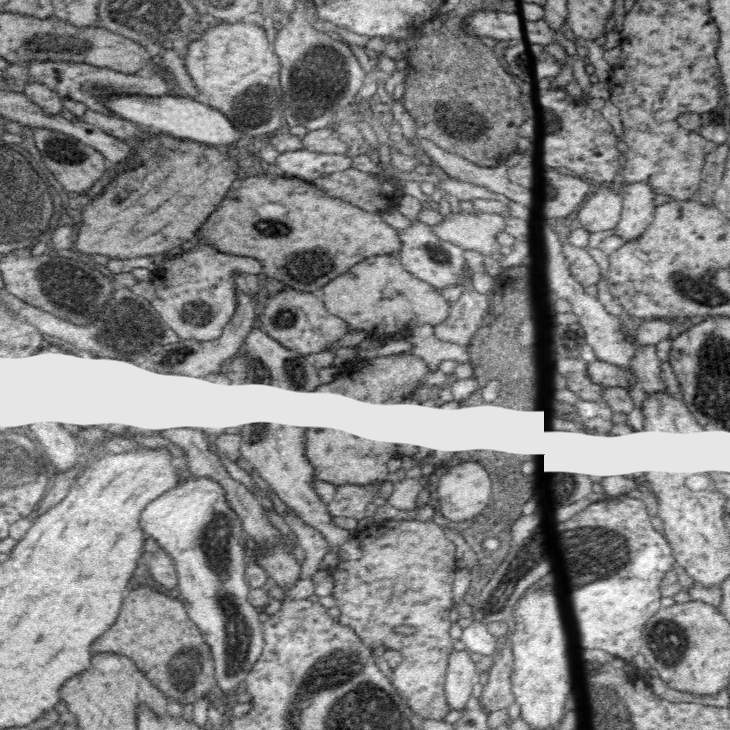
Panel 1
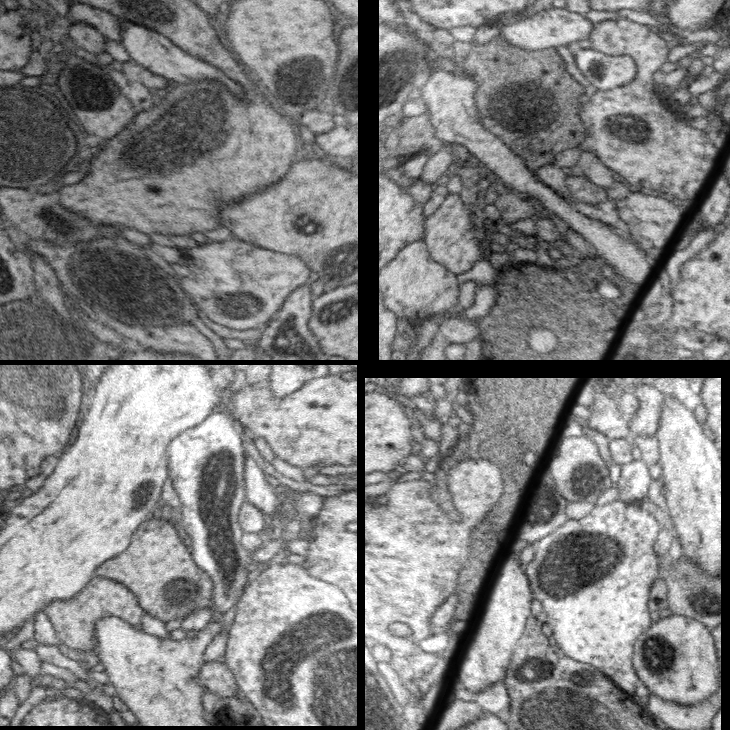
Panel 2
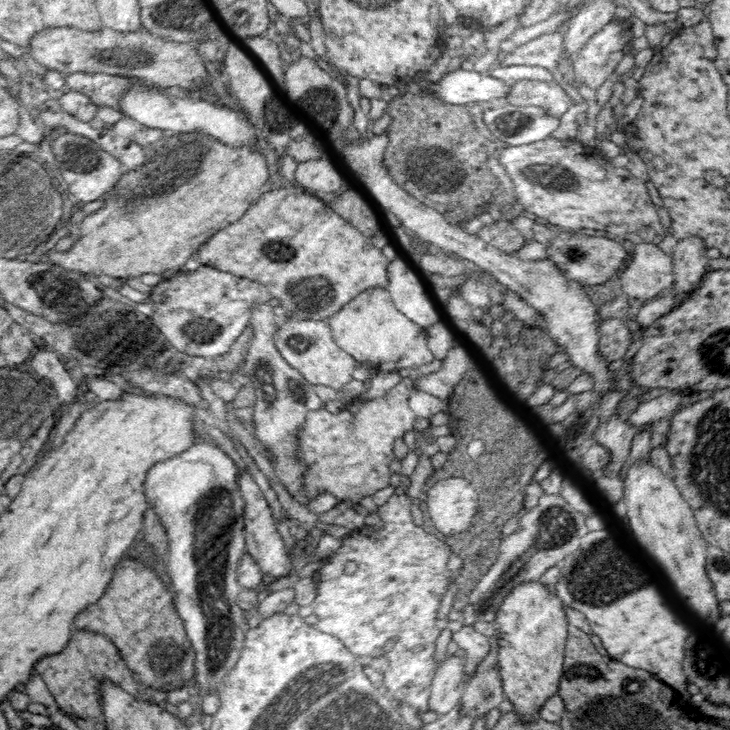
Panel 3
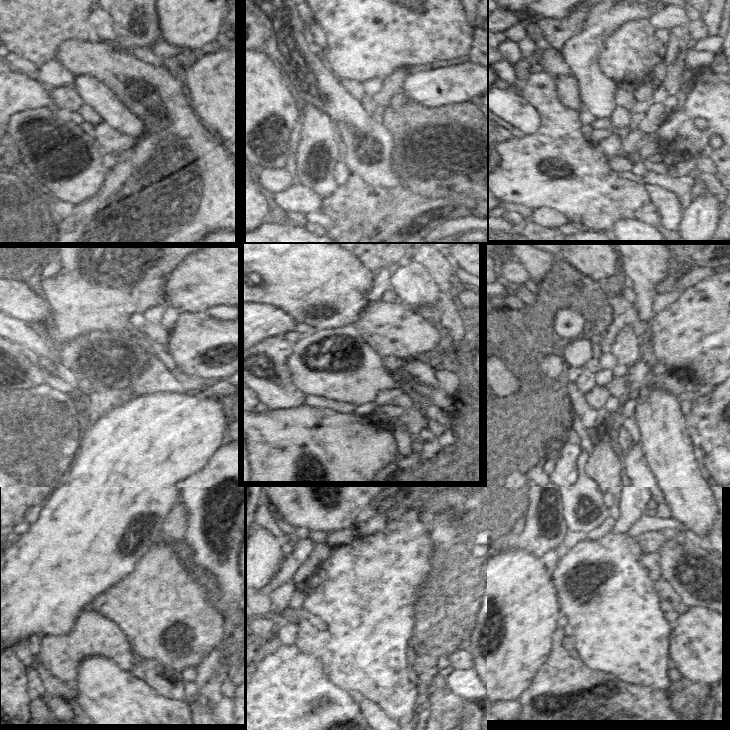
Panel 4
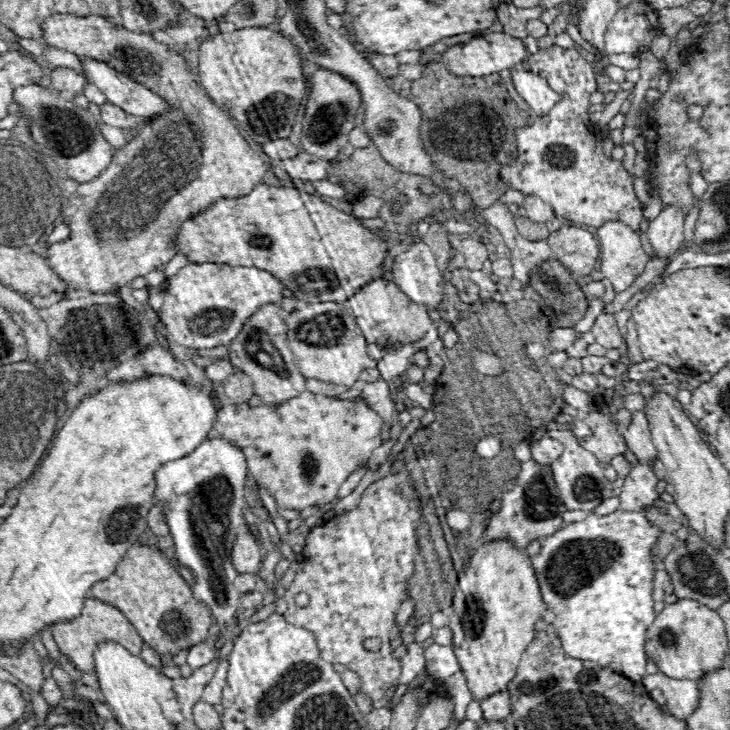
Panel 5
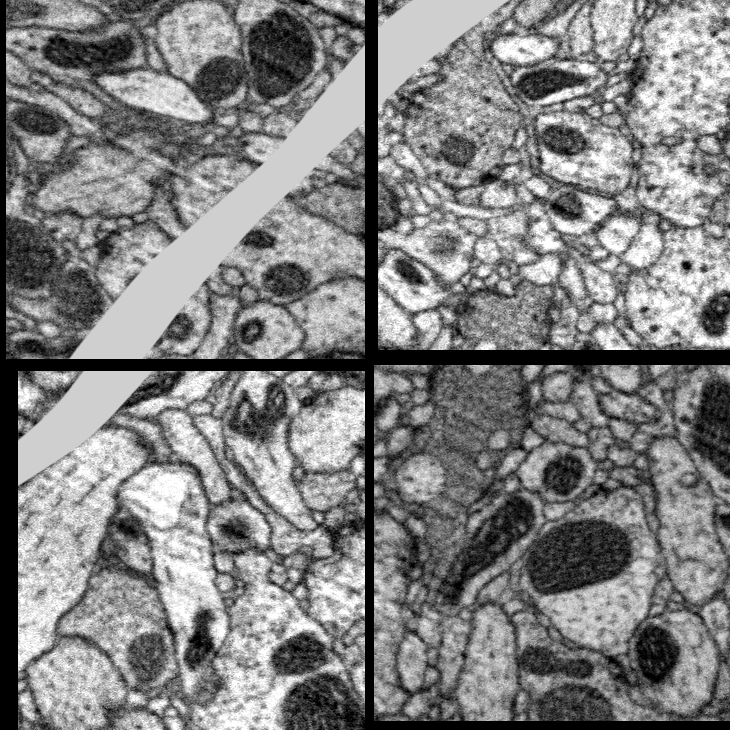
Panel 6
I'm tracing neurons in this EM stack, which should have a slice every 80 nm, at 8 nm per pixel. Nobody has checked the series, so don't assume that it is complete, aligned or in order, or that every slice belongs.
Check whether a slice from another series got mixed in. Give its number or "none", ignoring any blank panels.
none

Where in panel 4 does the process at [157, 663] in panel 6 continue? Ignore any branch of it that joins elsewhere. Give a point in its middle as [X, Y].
[167, 615]

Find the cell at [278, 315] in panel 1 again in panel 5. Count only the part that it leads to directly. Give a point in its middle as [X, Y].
[324, 339]

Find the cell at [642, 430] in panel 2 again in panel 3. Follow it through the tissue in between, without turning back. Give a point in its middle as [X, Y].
[618, 436]

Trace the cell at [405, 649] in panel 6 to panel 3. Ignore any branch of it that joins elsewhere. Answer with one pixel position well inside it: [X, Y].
[449, 684]

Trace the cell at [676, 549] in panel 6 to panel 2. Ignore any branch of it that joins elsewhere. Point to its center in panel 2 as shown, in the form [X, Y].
[696, 487]

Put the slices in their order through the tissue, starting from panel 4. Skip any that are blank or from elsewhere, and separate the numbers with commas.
4, 5, 2, 3, 1, 6

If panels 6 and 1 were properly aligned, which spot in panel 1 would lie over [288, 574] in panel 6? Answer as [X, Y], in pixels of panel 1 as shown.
[322, 584]

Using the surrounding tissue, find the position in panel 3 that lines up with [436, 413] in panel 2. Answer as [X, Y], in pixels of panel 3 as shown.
[415, 439]

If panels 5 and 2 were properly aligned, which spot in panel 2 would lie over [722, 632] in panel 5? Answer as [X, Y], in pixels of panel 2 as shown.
[714, 647]

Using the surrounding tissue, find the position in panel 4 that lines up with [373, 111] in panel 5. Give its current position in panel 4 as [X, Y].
[356, 141]

